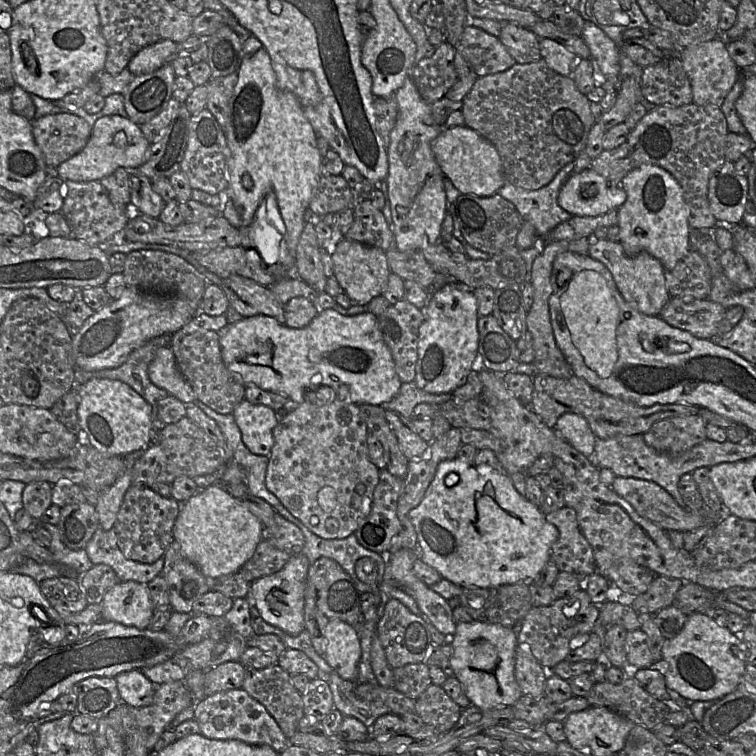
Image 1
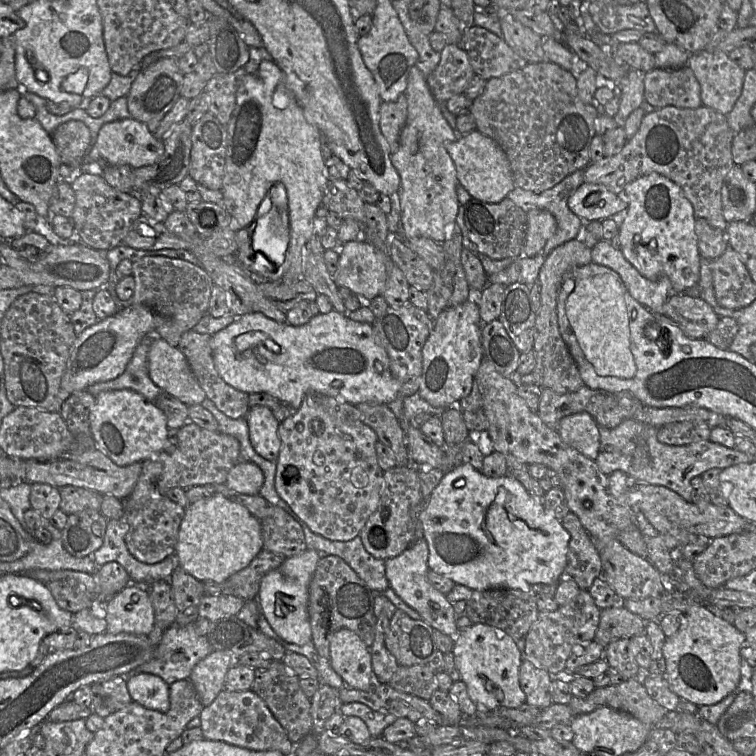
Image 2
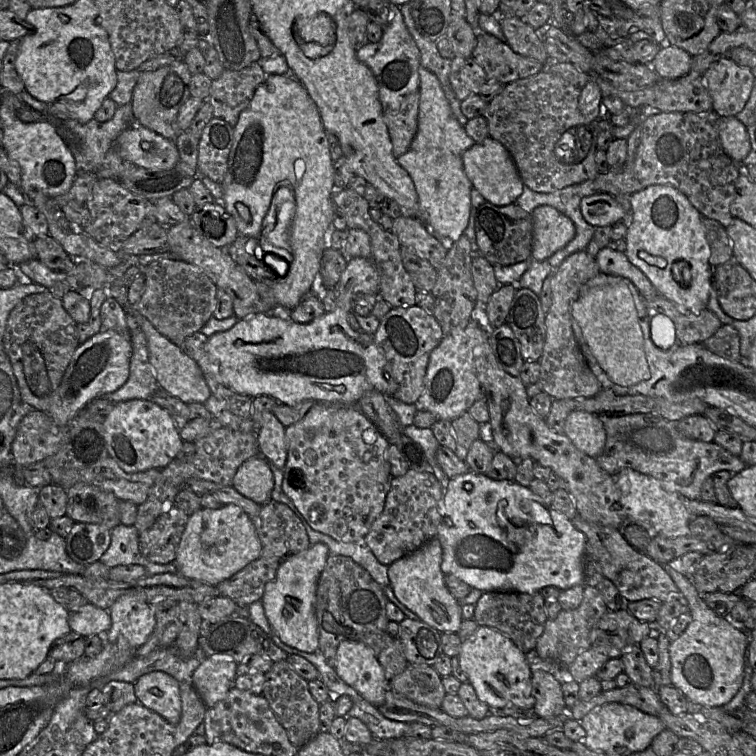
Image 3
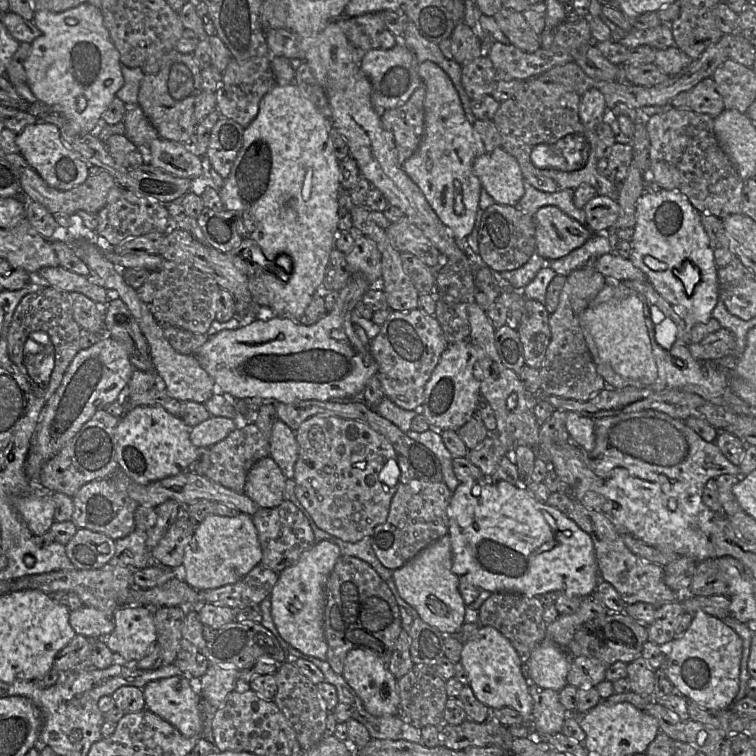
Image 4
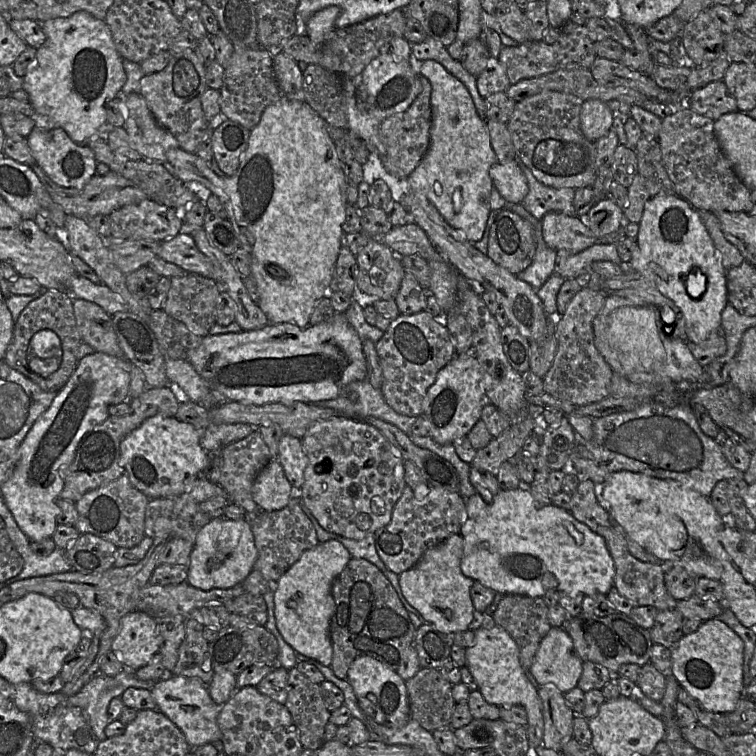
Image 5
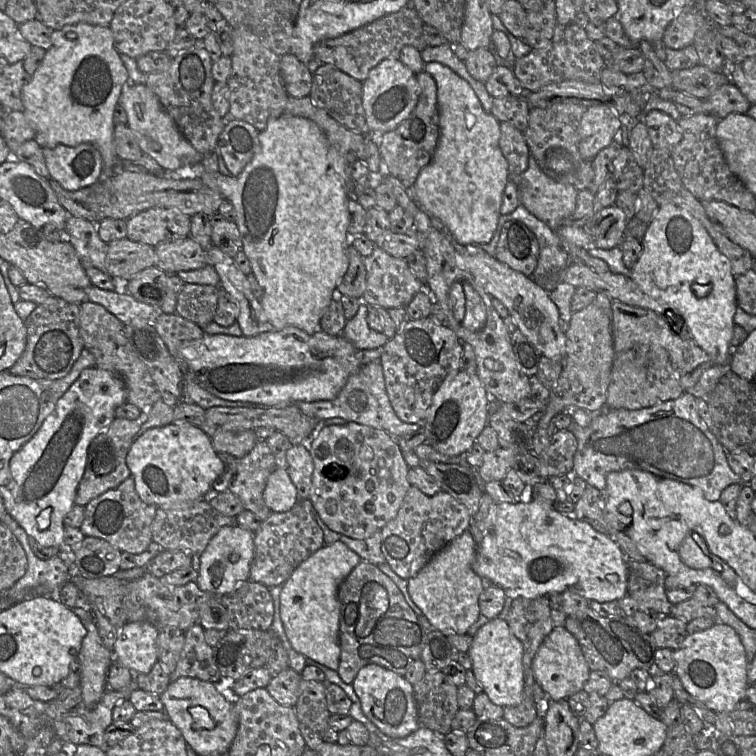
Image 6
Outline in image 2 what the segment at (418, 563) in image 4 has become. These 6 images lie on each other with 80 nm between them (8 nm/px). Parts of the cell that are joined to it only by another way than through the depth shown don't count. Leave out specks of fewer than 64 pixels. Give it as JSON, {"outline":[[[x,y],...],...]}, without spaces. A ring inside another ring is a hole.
{"outline":[[[417,539],[400,555],[385,560],[386,577],[396,594],[421,615],[421,620],[442,633],[455,637],[459,628],[456,626],[453,604],[447,600],[445,594],[435,589],[429,582],[428,557],[429,548],[426,540]]]}

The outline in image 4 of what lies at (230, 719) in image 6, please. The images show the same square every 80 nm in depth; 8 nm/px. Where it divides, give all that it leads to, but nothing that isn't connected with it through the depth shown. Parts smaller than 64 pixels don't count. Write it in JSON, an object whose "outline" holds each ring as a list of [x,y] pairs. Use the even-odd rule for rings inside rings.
{"outline":[[[171,676],[150,681],[143,688],[145,709],[169,722],[186,737],[202,731],[199,712],[201,695],[196,680]]]}

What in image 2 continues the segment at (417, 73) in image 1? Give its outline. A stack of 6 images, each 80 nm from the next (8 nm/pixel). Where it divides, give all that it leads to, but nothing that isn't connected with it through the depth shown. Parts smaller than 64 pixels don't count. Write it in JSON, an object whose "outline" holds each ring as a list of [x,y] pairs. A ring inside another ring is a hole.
{"outline":[[[448,43],[440,56],[437,67],[426,80],[436,101],[445,104],[451,97],[463,94],[476,74],[460,45]]]}

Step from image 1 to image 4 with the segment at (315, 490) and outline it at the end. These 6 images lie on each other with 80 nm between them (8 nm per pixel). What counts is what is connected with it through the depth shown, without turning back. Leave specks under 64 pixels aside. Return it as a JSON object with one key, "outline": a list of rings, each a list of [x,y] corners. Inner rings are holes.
{"outline":[[[312,416],[308,418],[295,431],[295,437],[299,446],[299,454],[295,463],[293,477],[295,481],[295,495],[301,505],[310,514],[317,527],[330,535],[351,543],[357,542],[365,536],[371,536],[374,529],[386,521],[391,500],[400,483],[400,468],[396,460],[398,454],[391,443],[366,423],[335,416]]]}

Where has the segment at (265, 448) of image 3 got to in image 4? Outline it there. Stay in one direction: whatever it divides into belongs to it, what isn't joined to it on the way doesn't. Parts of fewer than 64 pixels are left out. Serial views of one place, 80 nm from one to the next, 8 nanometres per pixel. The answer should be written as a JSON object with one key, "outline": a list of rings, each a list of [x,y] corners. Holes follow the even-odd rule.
{"outline":[[[277,420],[273,424],[269,439],[269,457],[280,467],[287,479],[293,479],[294,468],[299,454],[295,432],[284,422]]]}

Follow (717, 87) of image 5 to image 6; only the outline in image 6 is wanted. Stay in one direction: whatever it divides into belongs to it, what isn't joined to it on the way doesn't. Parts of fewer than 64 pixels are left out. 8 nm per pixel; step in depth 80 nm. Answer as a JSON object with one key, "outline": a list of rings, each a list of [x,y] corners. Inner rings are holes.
{"outline":[[[732,83],[719,87],[707,101],[711,104],[709,114],[719,120],[732,113],[745,114],[752,105]]]}

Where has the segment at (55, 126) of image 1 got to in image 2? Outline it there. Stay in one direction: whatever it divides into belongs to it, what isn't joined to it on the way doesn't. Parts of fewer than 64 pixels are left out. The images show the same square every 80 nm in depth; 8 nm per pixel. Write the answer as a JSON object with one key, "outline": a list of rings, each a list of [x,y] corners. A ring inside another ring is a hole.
{"outline":[[[69,120],[60,124],[51,135],[62,164],[77,170],[91,148],[89,128],[82,121]]]}

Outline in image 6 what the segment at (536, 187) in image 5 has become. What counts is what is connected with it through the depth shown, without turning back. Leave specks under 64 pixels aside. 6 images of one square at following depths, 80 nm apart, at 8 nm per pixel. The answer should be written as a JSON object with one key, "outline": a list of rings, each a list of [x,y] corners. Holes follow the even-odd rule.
{"outline":[[[531,155],[527,169],[518,177],[517,185],[521,204],[554,231],[576,208],[578,190],[571,184],[547,176]]]}

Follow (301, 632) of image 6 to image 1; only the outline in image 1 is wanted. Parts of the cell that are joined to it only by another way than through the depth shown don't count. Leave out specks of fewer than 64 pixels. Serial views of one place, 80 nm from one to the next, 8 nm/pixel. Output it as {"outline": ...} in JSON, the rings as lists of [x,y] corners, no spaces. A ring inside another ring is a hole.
{"outline":[[[304,555],[292,556],[279,572],[262,577],[250,584],[249,596],[254,600],[262,618],[268,624],[292,636],[300,634],[305,629],[305,590],[310,565],[310,561]]]}

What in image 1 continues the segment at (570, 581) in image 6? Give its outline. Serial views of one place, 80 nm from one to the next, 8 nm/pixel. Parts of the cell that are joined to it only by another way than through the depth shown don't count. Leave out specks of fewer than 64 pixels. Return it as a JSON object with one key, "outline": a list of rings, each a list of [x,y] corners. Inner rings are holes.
{"outline":[[[460,457],[444,460],[439,463],[435,476],[429,485],[420,504],[409,512],[409,519],[417,534],[417,550],[419,558],[427,565],[436,569],[443,579],[447,579],[461,587],[489,588],[506,584],[533,583],[535,578],[546,563],[551,559],[551,547],[557,541],[559,532],[557,528],[546,520],[544,512],[525,496],[515,489],[511,477],[501,469],[484,467],[474,468],[473,464],[465,462]]]}

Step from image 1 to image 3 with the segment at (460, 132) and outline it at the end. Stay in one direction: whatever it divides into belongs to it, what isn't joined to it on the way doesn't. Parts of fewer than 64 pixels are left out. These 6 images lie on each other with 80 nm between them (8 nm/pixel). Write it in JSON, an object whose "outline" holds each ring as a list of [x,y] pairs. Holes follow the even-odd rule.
{"outline":[[[492,137],[486,138],[481,143],[475,143],[466,150],[462,155],[462,161],[467,177],[486,201],[497,206],[505,206],[516,203],[522,194],[524,183],[510,153]]]}

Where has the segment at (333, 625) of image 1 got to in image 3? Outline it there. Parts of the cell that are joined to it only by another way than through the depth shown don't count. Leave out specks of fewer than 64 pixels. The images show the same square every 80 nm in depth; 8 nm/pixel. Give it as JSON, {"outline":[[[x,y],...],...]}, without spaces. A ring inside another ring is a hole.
{"outline":[[[346,640],[339,644],[334,667],[338,676],[367,702],[381,706],[390,682],[374,651],[359,641]]]}

